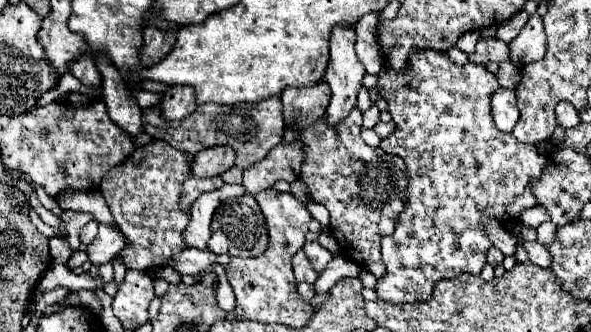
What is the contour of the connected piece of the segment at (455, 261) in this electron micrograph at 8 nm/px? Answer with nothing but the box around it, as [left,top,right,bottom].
[377,50,547,304]

